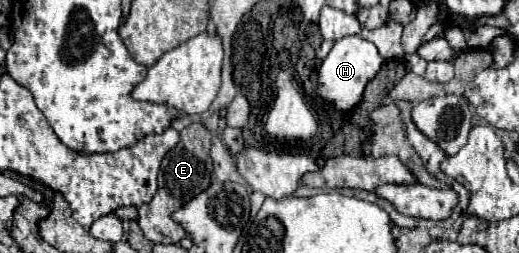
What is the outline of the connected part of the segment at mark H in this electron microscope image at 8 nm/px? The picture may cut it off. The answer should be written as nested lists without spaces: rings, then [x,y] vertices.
[[[357,35],[343,37],[343,39],[335,41],[333,49],[329,51],[329,55],[319,65],[317,93],[325,101],[329,101],[339,113],[347,113],[347,111],[355,109],[363,101],[365,87],[377,75],[381,63],[383,63],[383,59],[381,59],[377,47],[371,41],[365,41],[365,39],[357,37]]]

